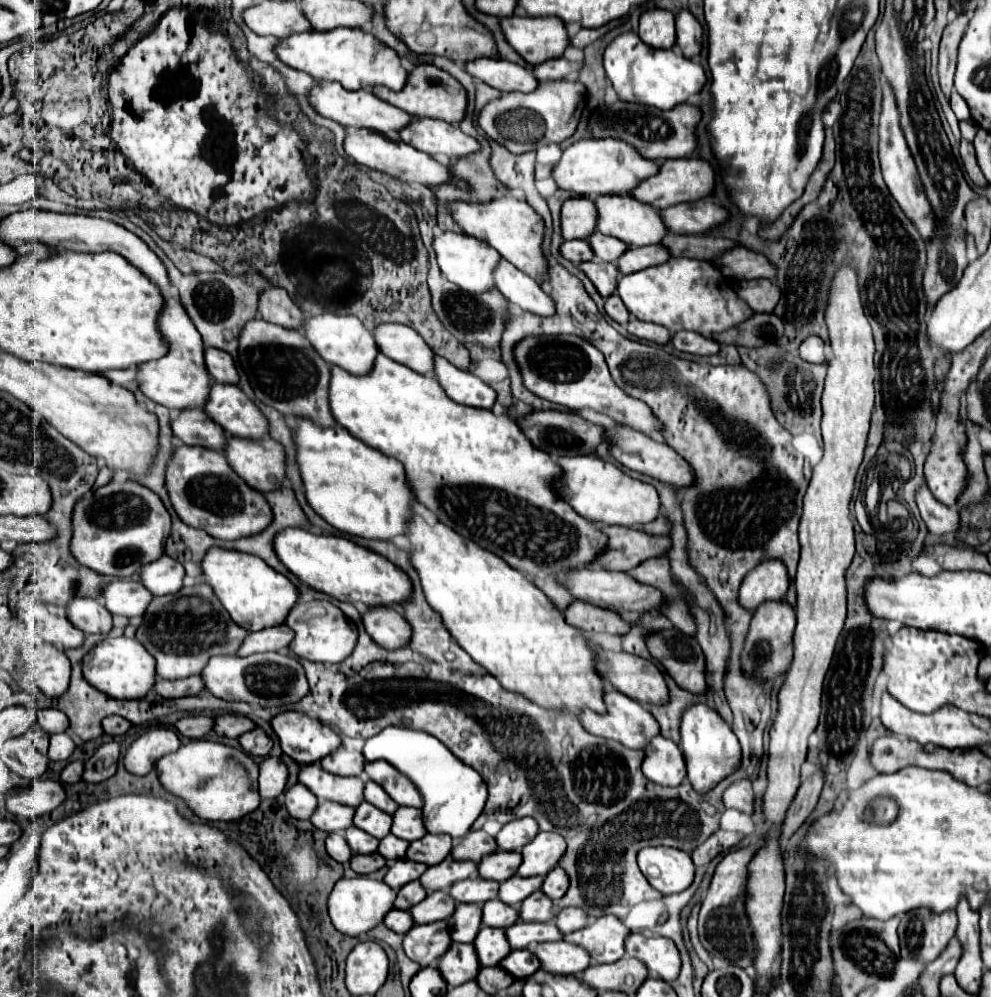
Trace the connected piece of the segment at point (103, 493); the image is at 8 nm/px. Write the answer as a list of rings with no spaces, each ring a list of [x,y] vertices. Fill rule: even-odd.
[[[111,481],[77,503],[73,511],[71,551],[79,563],[101,575],[131,577],[143,565],[163,555],[169,531],[171,515],[157,493],[137,481]]]

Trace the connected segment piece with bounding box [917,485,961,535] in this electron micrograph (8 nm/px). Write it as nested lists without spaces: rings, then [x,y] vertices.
[[[921,485],[917,491],[917,505],[921,511],[921,519],[925,521],[931,535],[945,535],[945,533],[957,533],[961,527],[961,519],[955,507],[945,507],[939,503],[927,485]]]

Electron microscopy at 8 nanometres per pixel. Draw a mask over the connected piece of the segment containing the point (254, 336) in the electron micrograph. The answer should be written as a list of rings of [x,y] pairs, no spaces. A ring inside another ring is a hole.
[[[253,319],[241,333],[239,361],[249,377],[251,387],[259,391],[255,397],[261,403],[277,409],[285,417],[303,417],[323,427],[337,425],[337,421],[331,417],[331,407],[327,401],[331,365],[321,359],[321,355],[309,345],[303,333],[283,329],[263,319]]]

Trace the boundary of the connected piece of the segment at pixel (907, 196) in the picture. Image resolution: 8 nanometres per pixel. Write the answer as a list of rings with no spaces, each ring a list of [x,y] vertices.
[[[883,83],[883,113],[881,113],[881,125],[879,125],[879,159],[881,159],[883,177],[885,177],[887,187],[891,189],[891,195],[899,201],[899,205],[903,207],[907,217],[915,223],[919,233],[925,239],[931,239],[931,235],[935,233],[935,227],[937,227],[935,225],[935,215],[933,215],[933,209],[931,209],[931,205],[927,201],[923,185],[919,181],[915,161],[913,161],[913,157],[909,153],[909,147],[905,143],[905,137],[901,133],[899,111],[897,111],[895,97],[893,97],[893,91],[891,91],[889,83]]]

